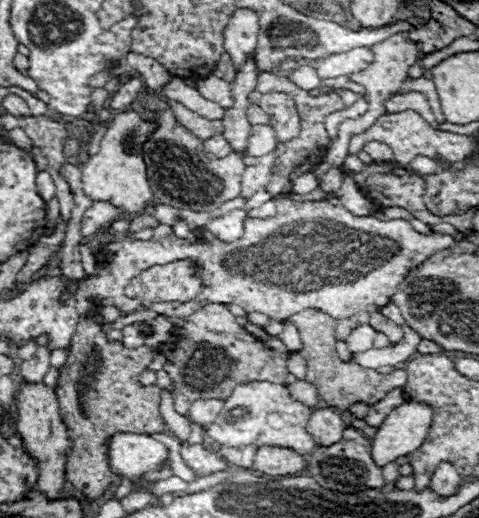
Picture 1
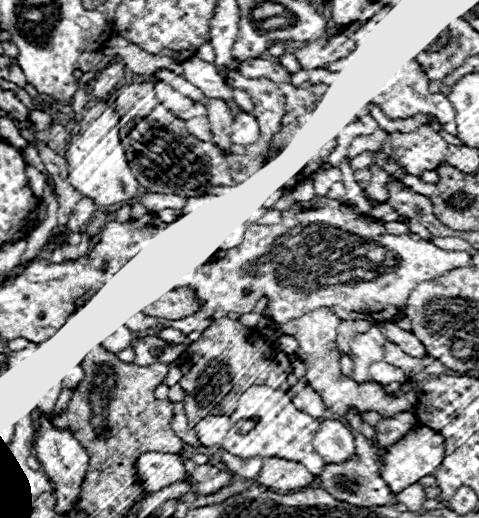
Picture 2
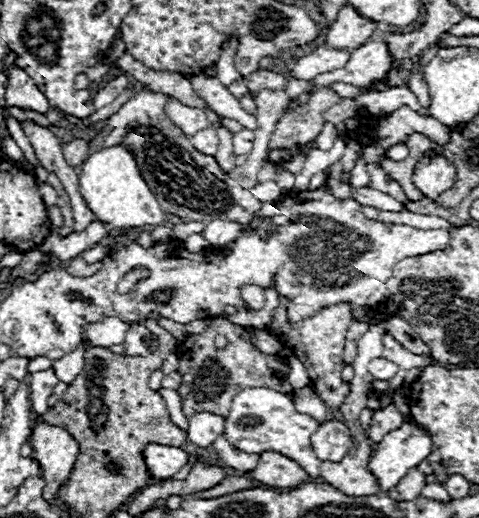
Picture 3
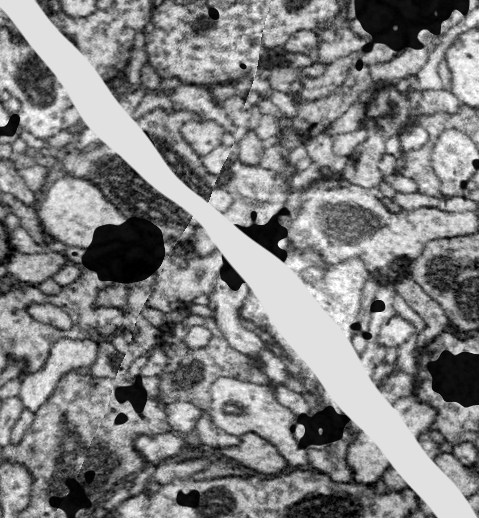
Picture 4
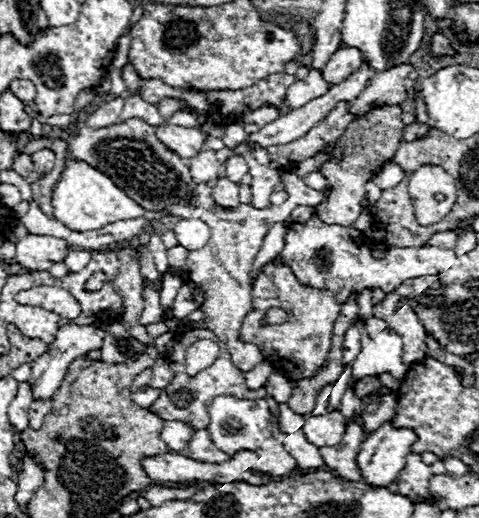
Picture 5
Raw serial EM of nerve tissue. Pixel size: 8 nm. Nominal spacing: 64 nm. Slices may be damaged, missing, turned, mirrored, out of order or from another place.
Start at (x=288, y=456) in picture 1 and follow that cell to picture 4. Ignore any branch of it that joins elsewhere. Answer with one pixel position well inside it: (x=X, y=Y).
(x=256, y=453)

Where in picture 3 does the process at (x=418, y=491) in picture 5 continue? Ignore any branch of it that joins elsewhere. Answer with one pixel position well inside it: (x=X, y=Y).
(x=415, y=481)

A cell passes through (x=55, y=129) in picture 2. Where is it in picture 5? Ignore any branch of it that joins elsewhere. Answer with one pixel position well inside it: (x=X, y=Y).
(x=45, y=159)

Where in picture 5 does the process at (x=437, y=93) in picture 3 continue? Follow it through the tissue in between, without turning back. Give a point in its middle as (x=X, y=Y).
(x=462, y=101)

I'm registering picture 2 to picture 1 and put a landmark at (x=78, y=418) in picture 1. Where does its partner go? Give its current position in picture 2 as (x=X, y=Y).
(x=94, y=436)

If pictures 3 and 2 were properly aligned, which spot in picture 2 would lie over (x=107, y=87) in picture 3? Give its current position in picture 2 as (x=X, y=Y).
(x=102, y=77)

